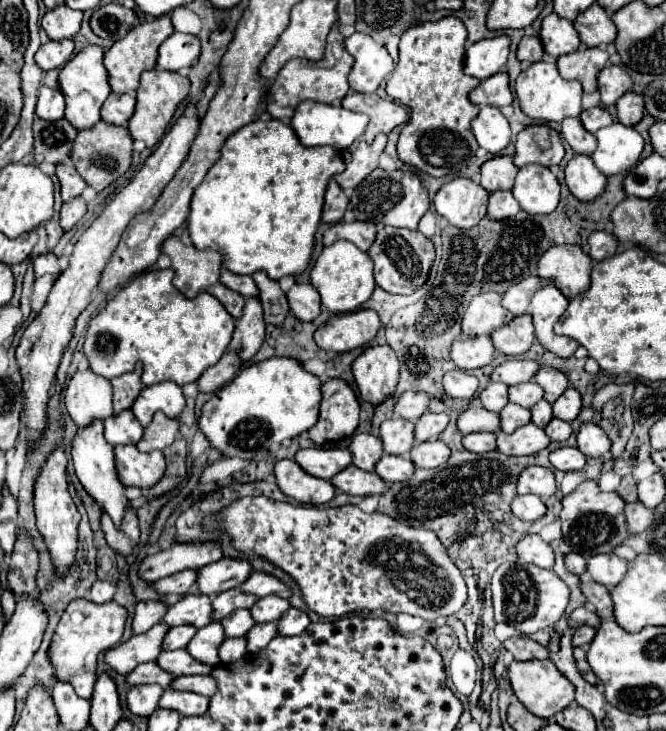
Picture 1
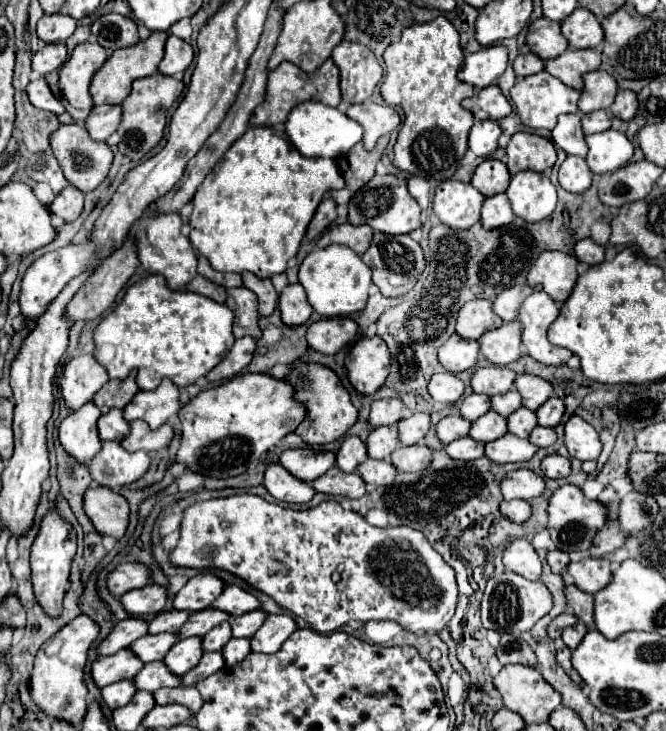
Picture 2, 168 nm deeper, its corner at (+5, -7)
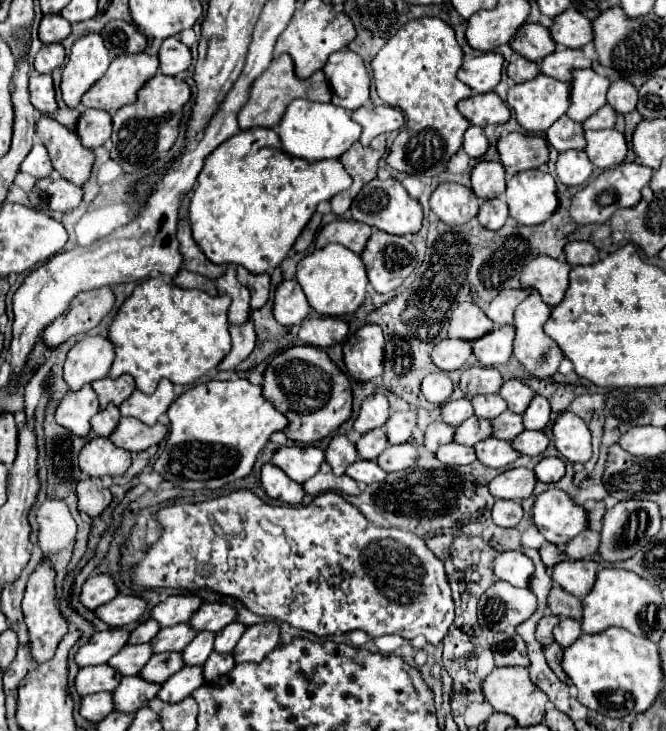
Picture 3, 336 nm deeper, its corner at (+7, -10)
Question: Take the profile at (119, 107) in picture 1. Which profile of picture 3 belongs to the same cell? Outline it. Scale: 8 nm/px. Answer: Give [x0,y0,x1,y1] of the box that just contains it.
[78,110,112,150]

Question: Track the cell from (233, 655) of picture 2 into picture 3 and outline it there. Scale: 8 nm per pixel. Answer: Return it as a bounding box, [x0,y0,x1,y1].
[204,652,234,684]

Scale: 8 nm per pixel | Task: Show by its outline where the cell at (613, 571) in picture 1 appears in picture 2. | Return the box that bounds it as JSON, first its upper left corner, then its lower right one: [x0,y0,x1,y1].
[566,557,612,593]

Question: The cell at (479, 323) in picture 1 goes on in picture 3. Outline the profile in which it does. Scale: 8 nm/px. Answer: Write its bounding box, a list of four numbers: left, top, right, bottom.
[448,302,494,336]

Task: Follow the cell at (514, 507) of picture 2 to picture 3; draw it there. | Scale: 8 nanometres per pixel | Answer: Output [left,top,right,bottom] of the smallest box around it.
[492,500,522,528]

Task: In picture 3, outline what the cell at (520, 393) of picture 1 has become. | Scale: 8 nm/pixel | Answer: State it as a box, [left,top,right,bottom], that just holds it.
[470,394,506,420]

